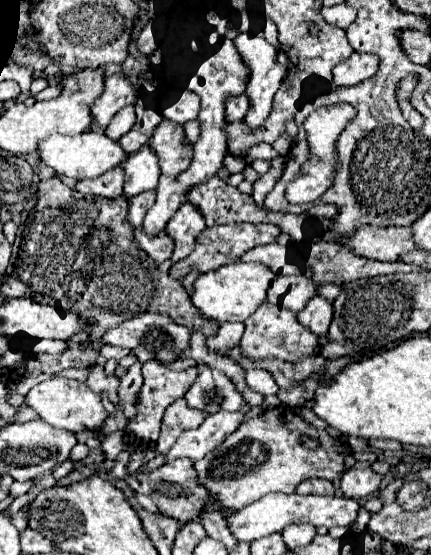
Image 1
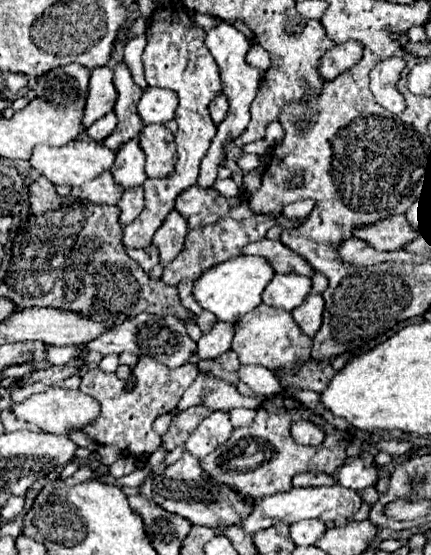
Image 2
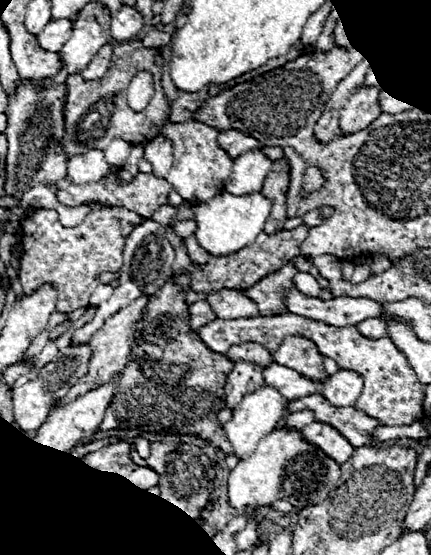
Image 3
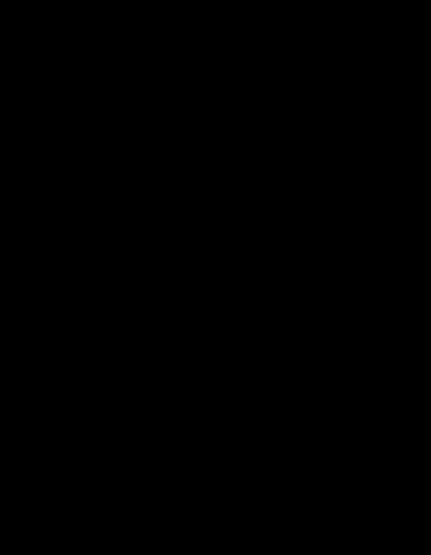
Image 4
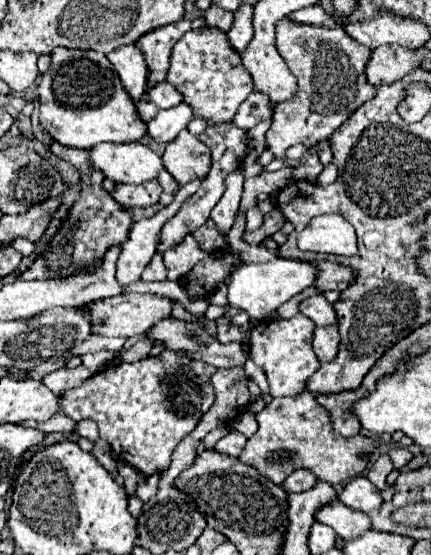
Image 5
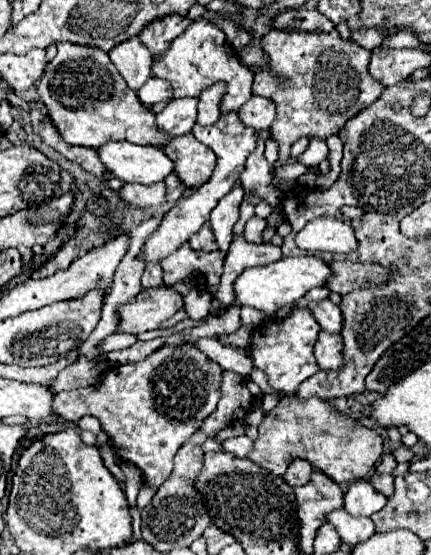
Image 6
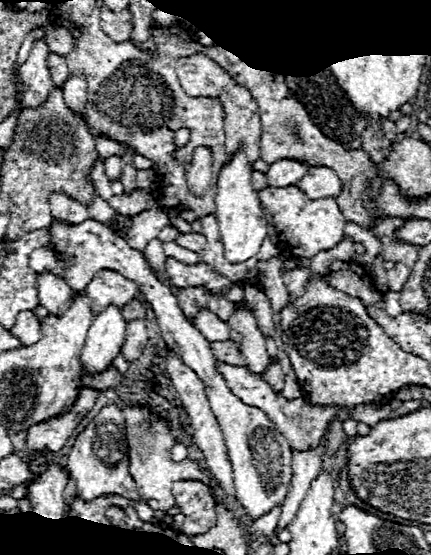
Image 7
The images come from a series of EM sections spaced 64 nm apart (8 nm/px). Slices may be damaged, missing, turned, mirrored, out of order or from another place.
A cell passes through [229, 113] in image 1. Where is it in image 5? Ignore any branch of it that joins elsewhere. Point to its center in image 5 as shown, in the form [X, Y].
[256, 110]

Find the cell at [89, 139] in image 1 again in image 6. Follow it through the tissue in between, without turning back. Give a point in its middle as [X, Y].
[131, 163]

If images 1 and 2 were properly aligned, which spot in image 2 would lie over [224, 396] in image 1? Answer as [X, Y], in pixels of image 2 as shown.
[220, 394]

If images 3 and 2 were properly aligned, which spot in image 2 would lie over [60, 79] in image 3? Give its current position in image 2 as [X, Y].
[275, 504]

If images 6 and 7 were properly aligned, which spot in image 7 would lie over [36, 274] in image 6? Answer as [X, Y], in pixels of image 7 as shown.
[199, 464]

